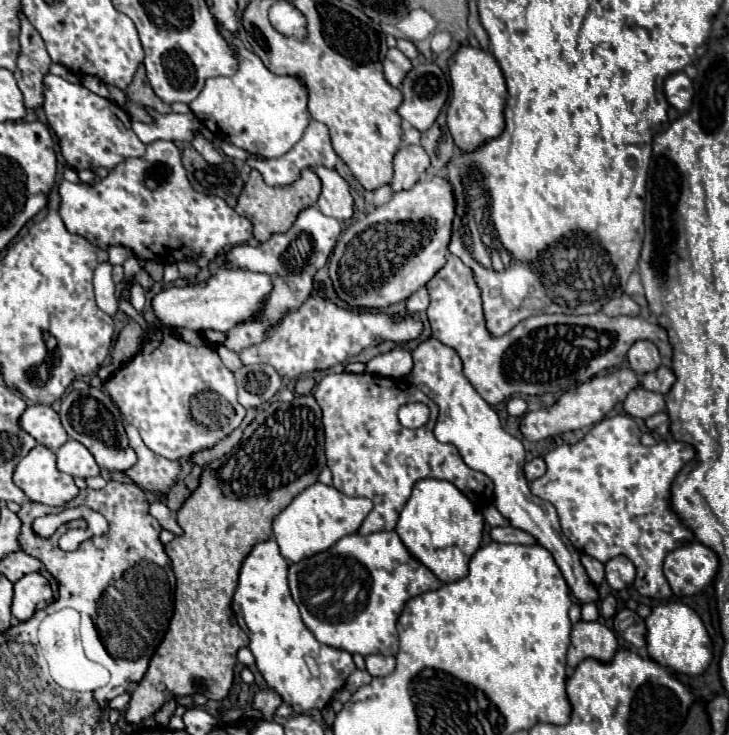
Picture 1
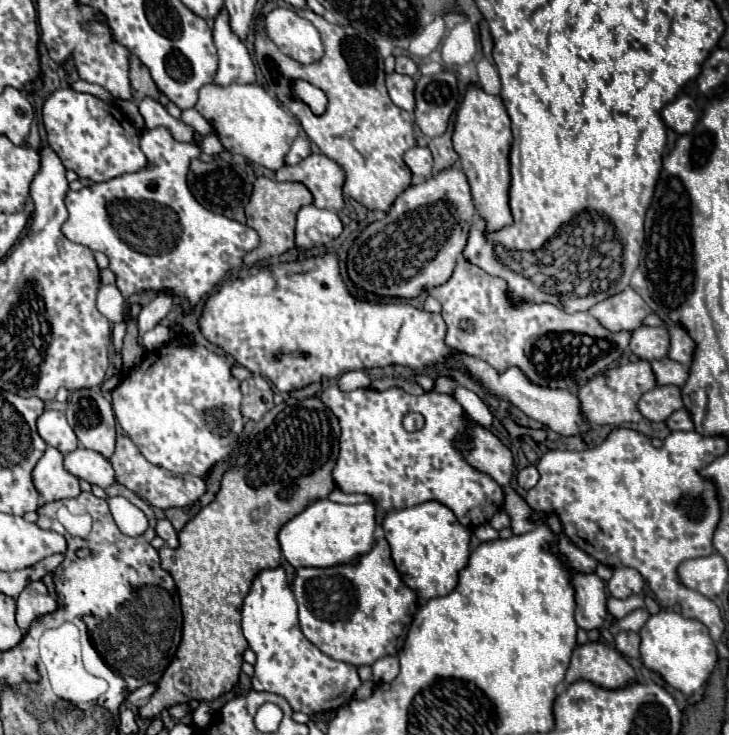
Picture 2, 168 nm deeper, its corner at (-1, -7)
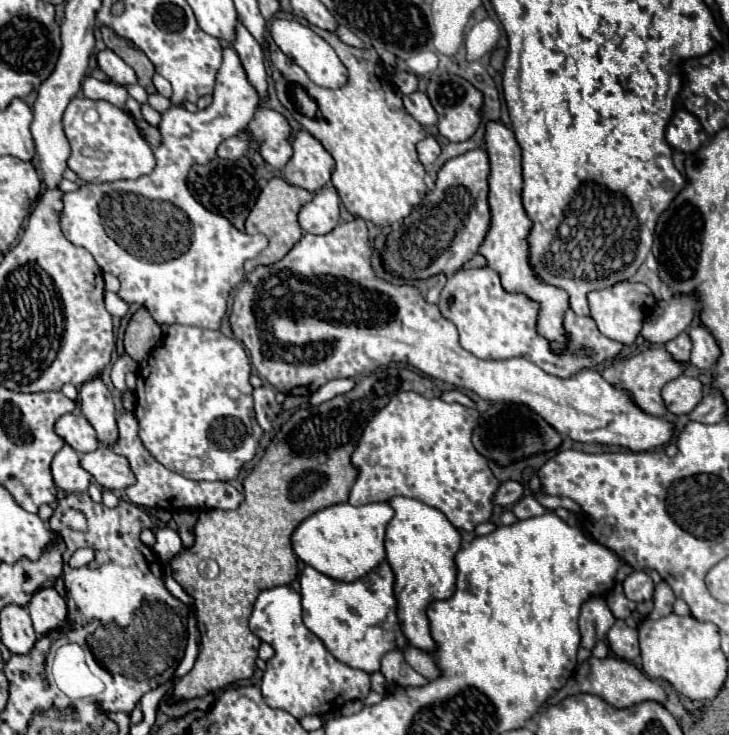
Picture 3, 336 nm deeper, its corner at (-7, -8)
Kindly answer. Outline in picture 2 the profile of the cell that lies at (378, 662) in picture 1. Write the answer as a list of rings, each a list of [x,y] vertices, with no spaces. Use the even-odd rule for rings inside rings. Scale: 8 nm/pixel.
[[[386,655],[386,657],[378,659],[372,665],[372,671],[374,671],[374,683],[390,683],[390,681],[394,681],[396,675],[398,675],[398,671],[400,671],[398,657]]]

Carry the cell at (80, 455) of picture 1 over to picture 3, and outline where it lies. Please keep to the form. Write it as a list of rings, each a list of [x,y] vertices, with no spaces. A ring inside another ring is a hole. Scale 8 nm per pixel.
[[[98,446],[96,450],[82,454],[80,466],[92,474],[92,478],[108,490],[124,490],[134,484],[134,474],[124,456],[112,452],[112,448]]]

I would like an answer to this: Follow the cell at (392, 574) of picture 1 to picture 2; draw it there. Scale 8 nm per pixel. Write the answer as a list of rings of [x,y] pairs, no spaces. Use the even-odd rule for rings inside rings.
[[[378,539],[368,555],[364,555],[356,565],[336,565],[326,569],[296,569],[292,583],[294,597],[298,601],[298,619],[302,633],[328,657],[344,663],[372,665],[384,655],[398,655],[404,647],[406,633],[410,629],[412,617],[416,613],[416,593],[402,581],[390,557],[390,547],[386,539]]]

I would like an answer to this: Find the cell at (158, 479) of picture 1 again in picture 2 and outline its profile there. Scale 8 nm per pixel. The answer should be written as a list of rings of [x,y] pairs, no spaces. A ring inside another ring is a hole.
[[[118,435],[116,439],[116,451],[110,457],[110,463],[116,471],[116,481],[140,495],[144,501],[148,501],[152,507],[158,509],[170,509],[170,507],[188,507],[190,503],[198,501],[206,493],[206,483],[202,485],[200,477],[194,475],[172,475],[166,469],[160,469],[144,459],[144,455],[138,451],[138,447],[130,441],[126,435]]]

